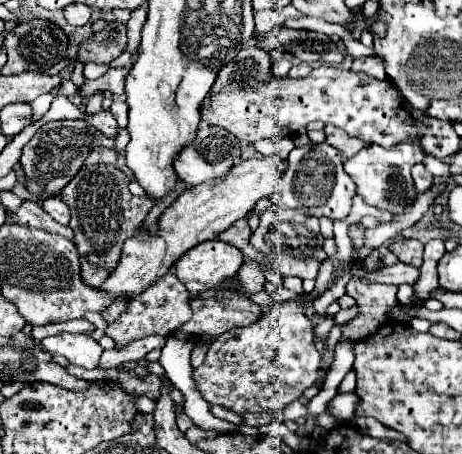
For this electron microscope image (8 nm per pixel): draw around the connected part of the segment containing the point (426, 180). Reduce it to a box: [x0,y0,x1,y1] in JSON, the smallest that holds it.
[411,164,433,194]

